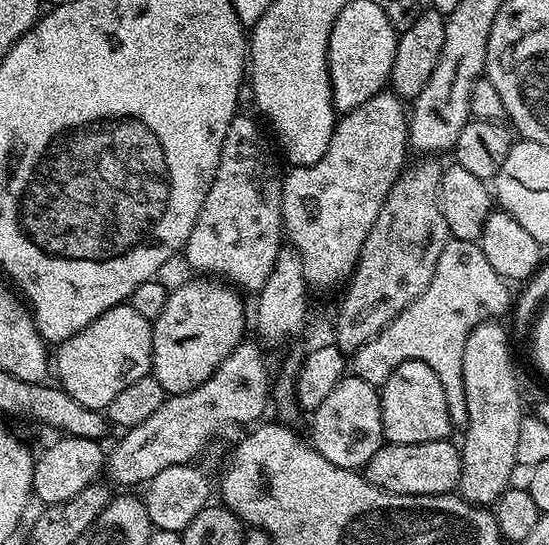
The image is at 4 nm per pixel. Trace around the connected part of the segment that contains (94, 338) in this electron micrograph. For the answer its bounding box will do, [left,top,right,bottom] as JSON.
[57,303,154,410]

